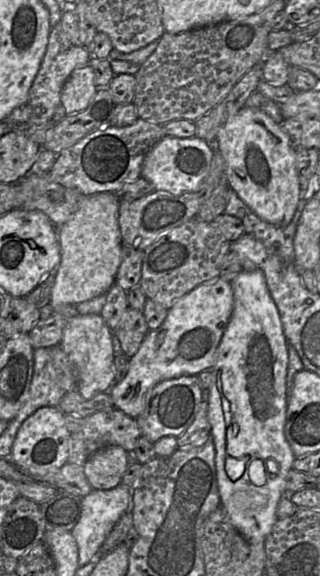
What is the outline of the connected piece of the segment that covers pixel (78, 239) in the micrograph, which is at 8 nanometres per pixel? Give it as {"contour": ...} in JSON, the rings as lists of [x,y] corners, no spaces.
{"contour":[[[115,193],[87,195],[81,198],[75,214],[61,227],[56,227],[61,262],[49,303],[52,309],[91,300],[106,294],[115,284],[123,249],[119,203]]]}

